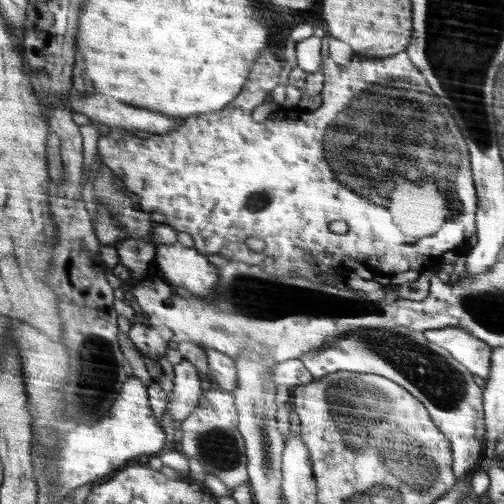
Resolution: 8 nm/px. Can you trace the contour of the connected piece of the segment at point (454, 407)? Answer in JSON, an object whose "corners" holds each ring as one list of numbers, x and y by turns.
{"corners":[[404,326,358,329,342,335,340,339,332,343,324,343,322,347,304,353,299,359,315,380,338,371,352,371,372,373,396,381,396,384,402,385,414,396,420,396,420,400,424,400,424,404,432,408,432,416,436,416,436,424,440,424,440,428,444,428,444,432,448,432,448,436,456,440,456,480,464,477,472,467,476,467,480,459,480,444,484,440,484,435,487,434,483,390,474,381,474,375,463,364,460,364,448,350,429,341,423,332,404,328]]}

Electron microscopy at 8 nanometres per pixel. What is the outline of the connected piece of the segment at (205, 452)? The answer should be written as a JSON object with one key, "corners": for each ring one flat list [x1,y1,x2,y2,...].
{"corners":[[214,383,204,392,199,407,182,422,183,440,178,444,189,458,199,460,206,473,218,476,231,489,249,483,246,441,240,432,239,422,239,405,235,393]]}

